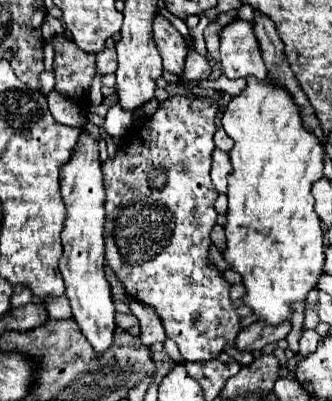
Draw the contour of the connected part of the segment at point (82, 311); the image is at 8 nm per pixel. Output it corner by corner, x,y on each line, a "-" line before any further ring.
82,128
78,144
70,160
60,168
62,202
66,206
66,222
62,230
64,254
60,258
60,272
66,282
66,298
70,300
74,320
80,324
82,334
94,346
96,352
104,352
112,344
114,334
114,302
110,284
104,278
104,182
102,182
98,138

